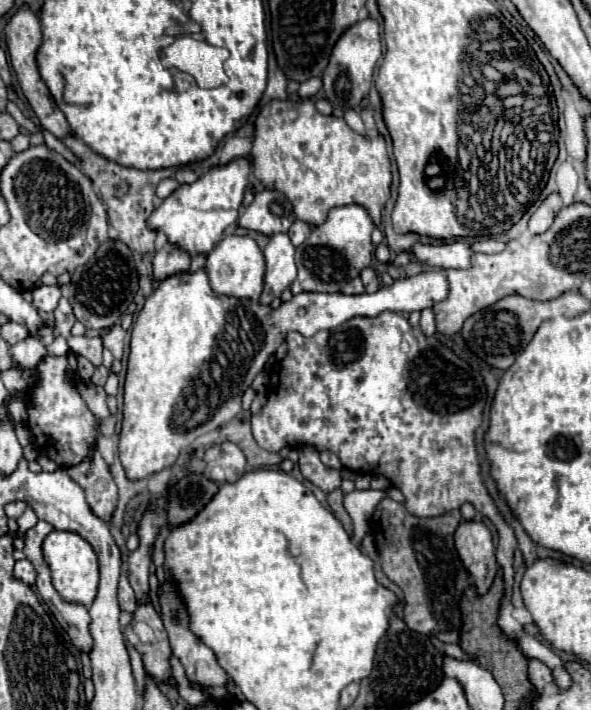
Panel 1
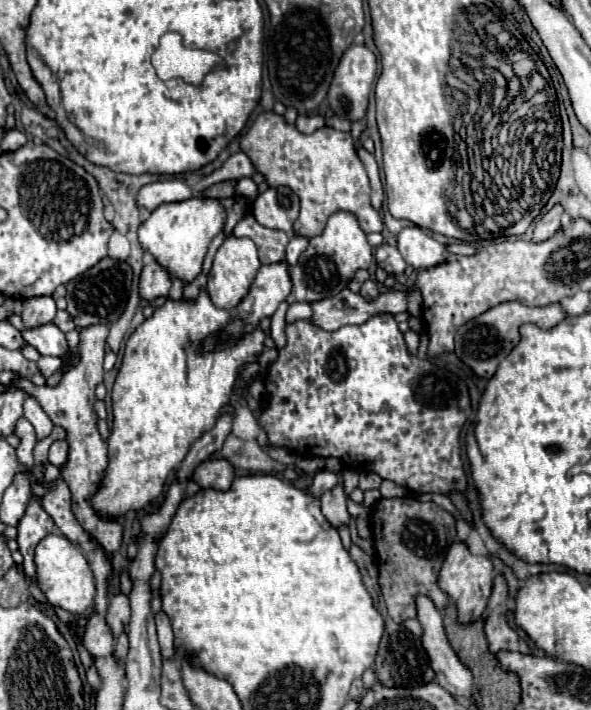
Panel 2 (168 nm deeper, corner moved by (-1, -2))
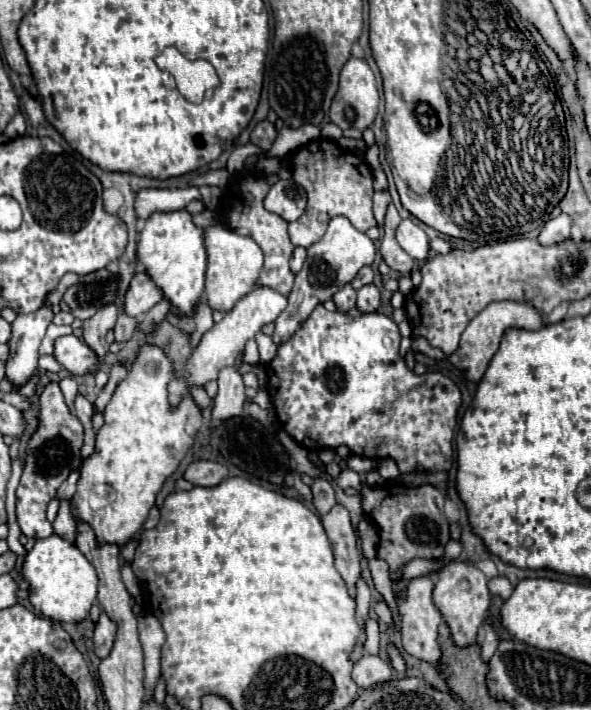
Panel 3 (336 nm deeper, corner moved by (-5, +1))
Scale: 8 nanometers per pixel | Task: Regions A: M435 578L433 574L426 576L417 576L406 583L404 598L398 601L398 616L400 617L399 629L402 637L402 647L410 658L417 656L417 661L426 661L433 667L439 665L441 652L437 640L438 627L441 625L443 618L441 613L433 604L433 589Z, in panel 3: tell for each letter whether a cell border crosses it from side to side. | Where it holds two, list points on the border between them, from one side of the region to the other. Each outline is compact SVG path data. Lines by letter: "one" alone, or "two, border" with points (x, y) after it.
A: one

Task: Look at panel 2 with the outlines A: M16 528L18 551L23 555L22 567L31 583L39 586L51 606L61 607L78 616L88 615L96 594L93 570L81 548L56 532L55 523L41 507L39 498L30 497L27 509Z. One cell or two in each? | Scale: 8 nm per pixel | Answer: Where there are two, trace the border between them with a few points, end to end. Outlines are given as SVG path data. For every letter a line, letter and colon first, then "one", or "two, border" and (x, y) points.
A: two, border (56, 532), (47, 534), (34, 548), (33, 559), (36, 582), (38, 584)

